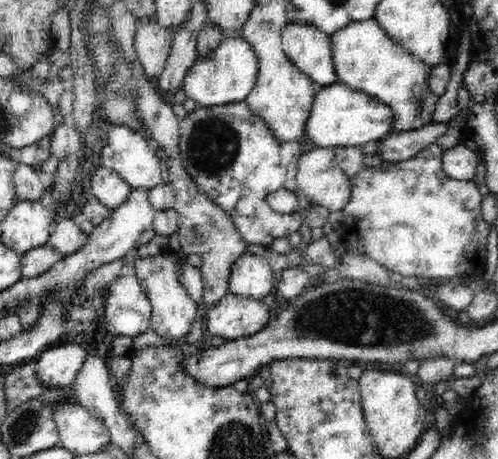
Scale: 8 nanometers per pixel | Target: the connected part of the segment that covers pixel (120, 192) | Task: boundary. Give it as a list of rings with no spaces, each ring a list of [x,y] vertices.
[[[100,165],[93,172],[91,182],[91,191],[109,210],[117,210],[128,200],[131,186],[113,169]]]

